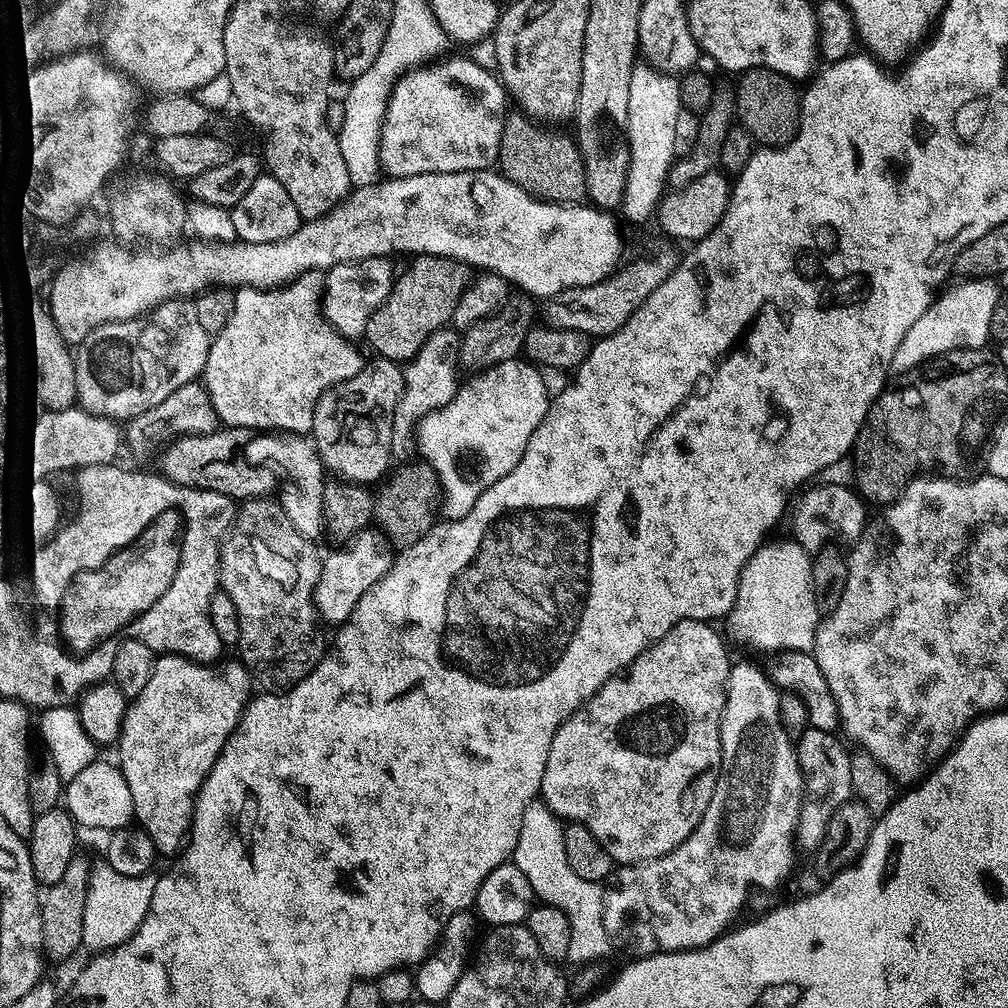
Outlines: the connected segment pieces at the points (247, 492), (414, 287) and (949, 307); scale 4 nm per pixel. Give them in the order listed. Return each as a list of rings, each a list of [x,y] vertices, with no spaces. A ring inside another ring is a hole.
[[[229,427],[201,436],[181,436],[163,449],[164,457],[160,460],[163,475],[176,484],[218,491],[237,502],[267,497],[271,493],[268,491],[278,483],[278,476],[271,467],[251,465],[247,461],[245,448],[249,439],[249,429]]]
[[[418,256],[412,269],[395,277],[392,293],[384,305],[368,319],[364,336],[377,357],[407,362],[420,353],[420,347],[453,319],[459,299],[470,284],[469,269],[444,256]]]
[[[973,278],[965,279],[960,283],[964,284],[950,289],[949,292],[941,291],[933,299],[926,314],[922,314],[922,318],[918,318],[918,322],[914,322],[910,330],[906,330],[906,338],[902,338],[902,346],[898,346],[892,359],[893,373],[908,374],[925,360],[930,360],[933,356],[941,356],[943,352],[955,348],[983,348],[989,343],[988,327],[998,299],[998,291],[996,292],[995,286],[992,285],[995,283],[991,279]]]

